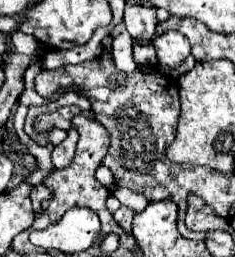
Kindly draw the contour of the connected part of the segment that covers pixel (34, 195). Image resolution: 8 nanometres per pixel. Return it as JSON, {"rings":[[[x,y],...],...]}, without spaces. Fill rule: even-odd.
{"rings":[[[43,184],[36,186],[31,192],[31,202],[35,214],[40,214],[42,212],[41,199],[45,199],[44,195],[53,195],[49,189],[47,189]]]}

